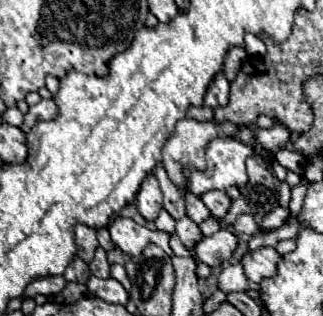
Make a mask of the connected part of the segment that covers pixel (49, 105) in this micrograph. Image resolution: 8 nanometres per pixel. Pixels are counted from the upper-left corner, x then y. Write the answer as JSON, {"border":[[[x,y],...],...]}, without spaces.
{"border":[[[41,99],[37,105],[33,105],[29,109],[29,113],[25,115],[25,123],[23,123],[23,131],[27,133],[37,121],[51,121],[53,117],[57,117],[57,105],[51,99]]]}

